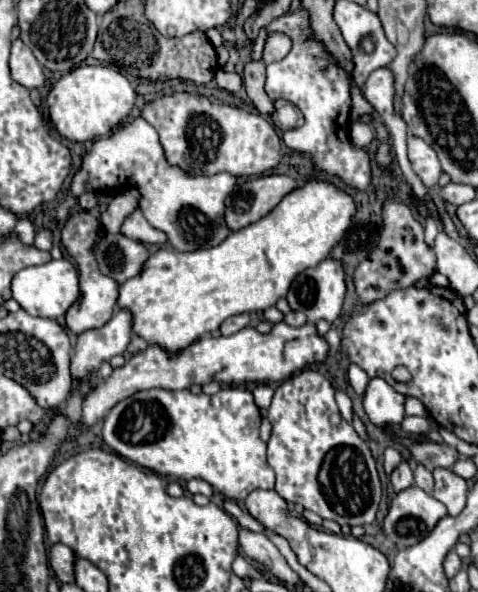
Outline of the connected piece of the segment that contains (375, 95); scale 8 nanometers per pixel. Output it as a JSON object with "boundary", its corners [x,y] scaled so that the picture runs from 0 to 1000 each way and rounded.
{"boundary":[[[791,115],[791,118],[782,118],[770,128],[766,142],[757,145],[757,155],[762,155],[762,166],[782,179],[787,193],[799,199],[799,206],[816,220],[820,250],[824,250],[824,260],[828,260],[828,274],[833,274],[837,294],[858,311],[862,324],[879,338],[887,338],[887,328],[895,324],[895,318],[879,307],[879,301],[862,287],[858,270],[849,264],[849,226],[854,226],[854,216],[849,216],[849,206],[841,203],[837,189],[828,189],[828,182],[824,182],[824,166],[828,166],[824,139],[828,139],[828,132],[824,132],[816,115]]]}

